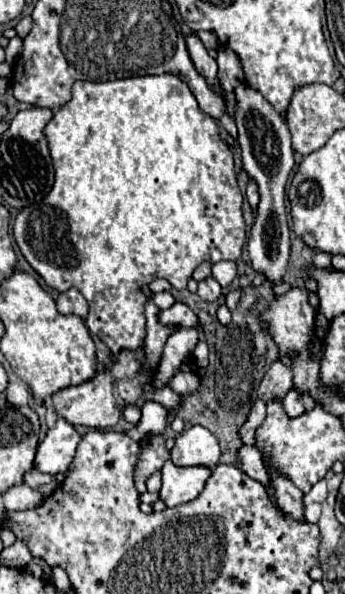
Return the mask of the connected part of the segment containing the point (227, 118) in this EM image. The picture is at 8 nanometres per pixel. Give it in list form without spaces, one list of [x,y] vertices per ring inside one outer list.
[[[225,113],[220,119],[219,119],[221,125],[223,128],[234,138],[234,146],[239,147],[239,144],[237,142],[237,127],[234,121],[234,118],[230,116],[229,114]]]

